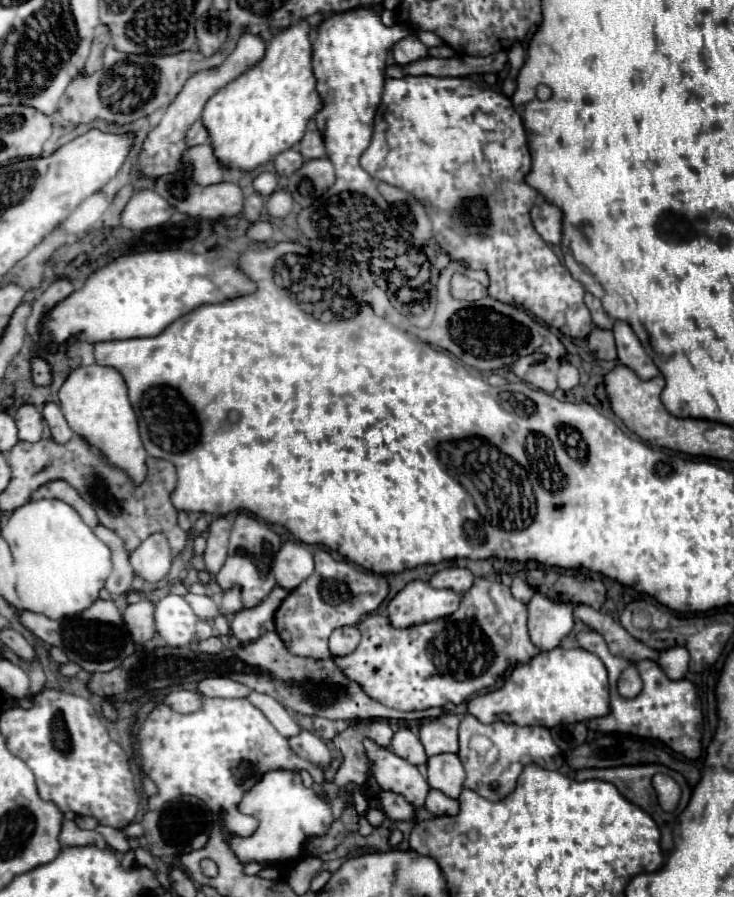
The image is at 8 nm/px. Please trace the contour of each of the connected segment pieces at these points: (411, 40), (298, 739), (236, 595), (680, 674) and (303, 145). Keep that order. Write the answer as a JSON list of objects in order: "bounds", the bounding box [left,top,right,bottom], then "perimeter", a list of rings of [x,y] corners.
[{"bounds":[393,35,429,65],"perimeter":[[[407,35],[393,45],[393,59],[399,65],[409,65],[425,57],[429,57],[429,49],[419,41],[417,35]]]},{"bounds":[289,729,331,767],"perimeter":[[[301,729],[299,735],[289,737],[289,745],[299,757],[305,757],[307,761],[311,761],[315,765],[325,767],[331,763],[331,753],[329,753],[327,745],[313,731]]]},{"bounds":[221,587,243,615],"perimeter":[[[231,587],[223,593],[223,601],[221,601],[221,611],[225,615],[233,615],[235,611],[241,611],[243,603],[241,603],[241,589],[239,587]]]},{"bounds":[659,647,689,681],"perimeter":[[[673,647],[667,651],[661,651],[659,655],[659,667],[667,673],[669,679],[677,681],[683,679],[687,673],[687,663],[689,663],[689,653],[685,647]]]},{"bounds":[299,131,325,161],"perimeter":[[[307,131],[303,135],[303,139],[299,141],[299,153],[303,155],[305,161],[325,157],[325,145],[323,145],[321,133],[319,131]]]}]

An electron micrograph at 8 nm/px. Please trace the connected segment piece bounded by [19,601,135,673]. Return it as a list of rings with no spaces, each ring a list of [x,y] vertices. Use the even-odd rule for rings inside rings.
[[[97,601],[89,609],[81,611],[79,615],[65,617],[61,621],[53,621],[37,613],[19,613],[19,619],[33,635],[37,635],[49,645],[61,647],[69,657],[69,661],[79,663],[89,673],[115,669],[125,657],[129,657],[129,653],[135,651],[131,633],[123,623],[123,617],[113,601]]]

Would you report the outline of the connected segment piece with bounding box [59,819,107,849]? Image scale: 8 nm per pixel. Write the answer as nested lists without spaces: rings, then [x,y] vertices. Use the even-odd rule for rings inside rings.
[[[63,819],[61,833],[59,833],[59,843],[61,843],[61,847],[69,847],[69,845],[101,845],[101,849],[105,849],[105,845],[107,845],[105,839],[101,837],[101,833],[79,829],[75,825],[75,821],[69,821],[69,819]]]

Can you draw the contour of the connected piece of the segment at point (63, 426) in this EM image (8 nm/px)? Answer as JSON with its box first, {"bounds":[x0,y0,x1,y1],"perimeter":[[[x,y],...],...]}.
{"bounds":[43,403,73,443],"perimeter":[[[47,403],[43,409],[43,419],[45,419],[45,429],[47,429],[47,437],[51,437],[57,443],[65,443],[69,441],[69,437],[73,437],[71,427],[67,425],[61,407],[57,403]]]}

